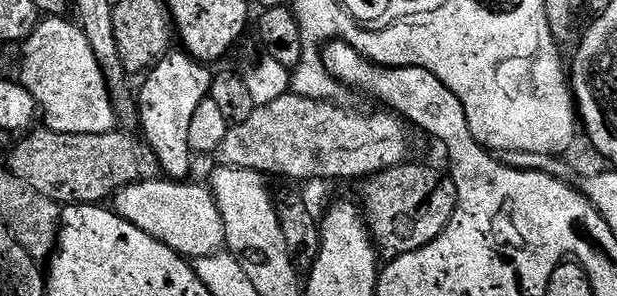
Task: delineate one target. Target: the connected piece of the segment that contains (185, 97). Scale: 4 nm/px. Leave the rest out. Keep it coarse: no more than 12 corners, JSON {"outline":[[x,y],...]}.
{"outline":[[171,49],[138,88],[141,135],[168,180],[186,180],[190,121],[211,70]]}

